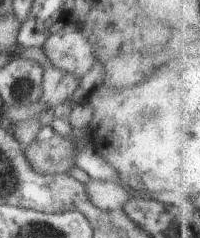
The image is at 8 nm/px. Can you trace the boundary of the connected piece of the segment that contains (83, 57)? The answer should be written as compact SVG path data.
M71 21L56 27L42 48L53 67L74 75L78 80L92 70L96 61L92 45Z

